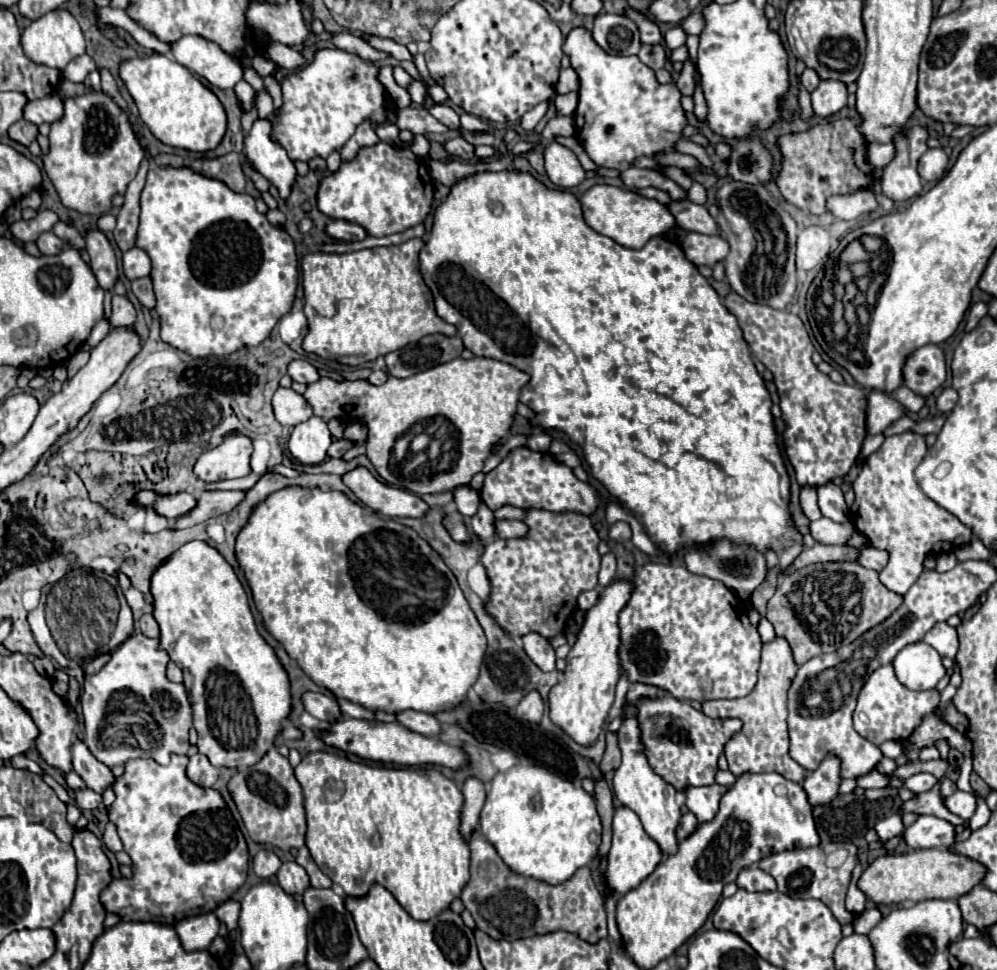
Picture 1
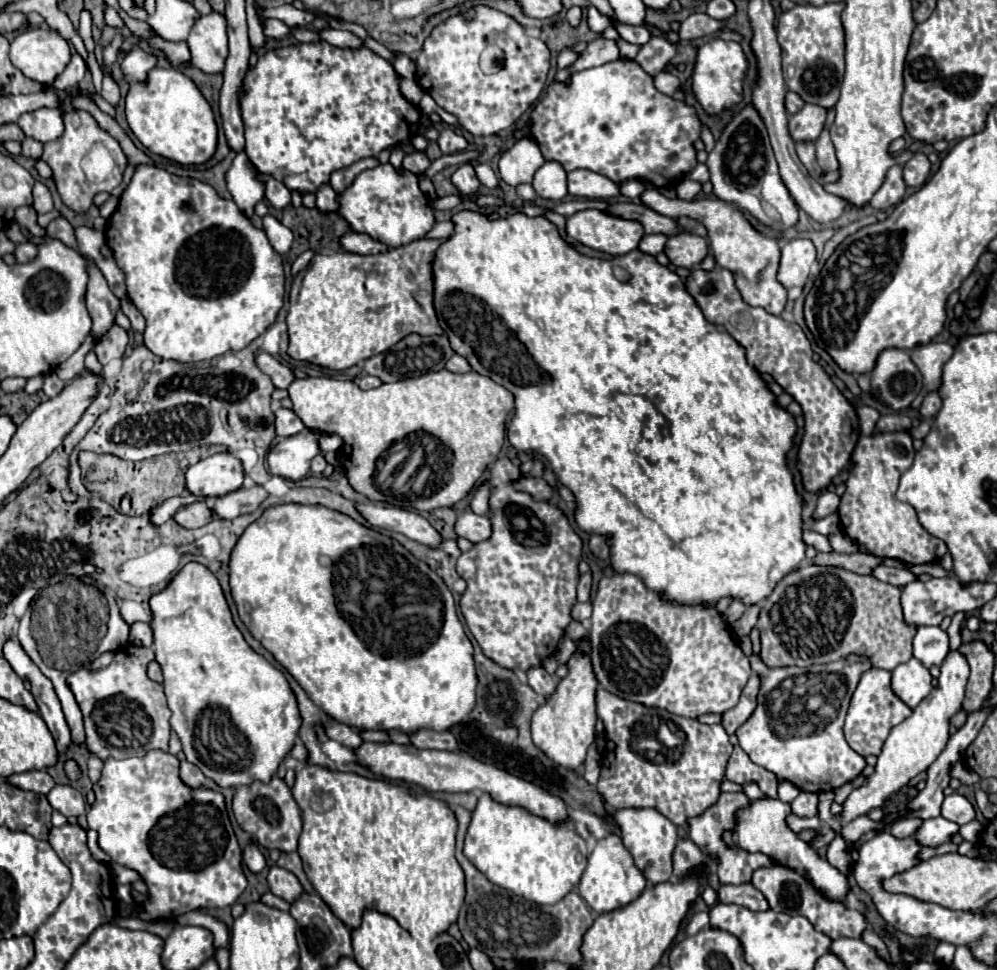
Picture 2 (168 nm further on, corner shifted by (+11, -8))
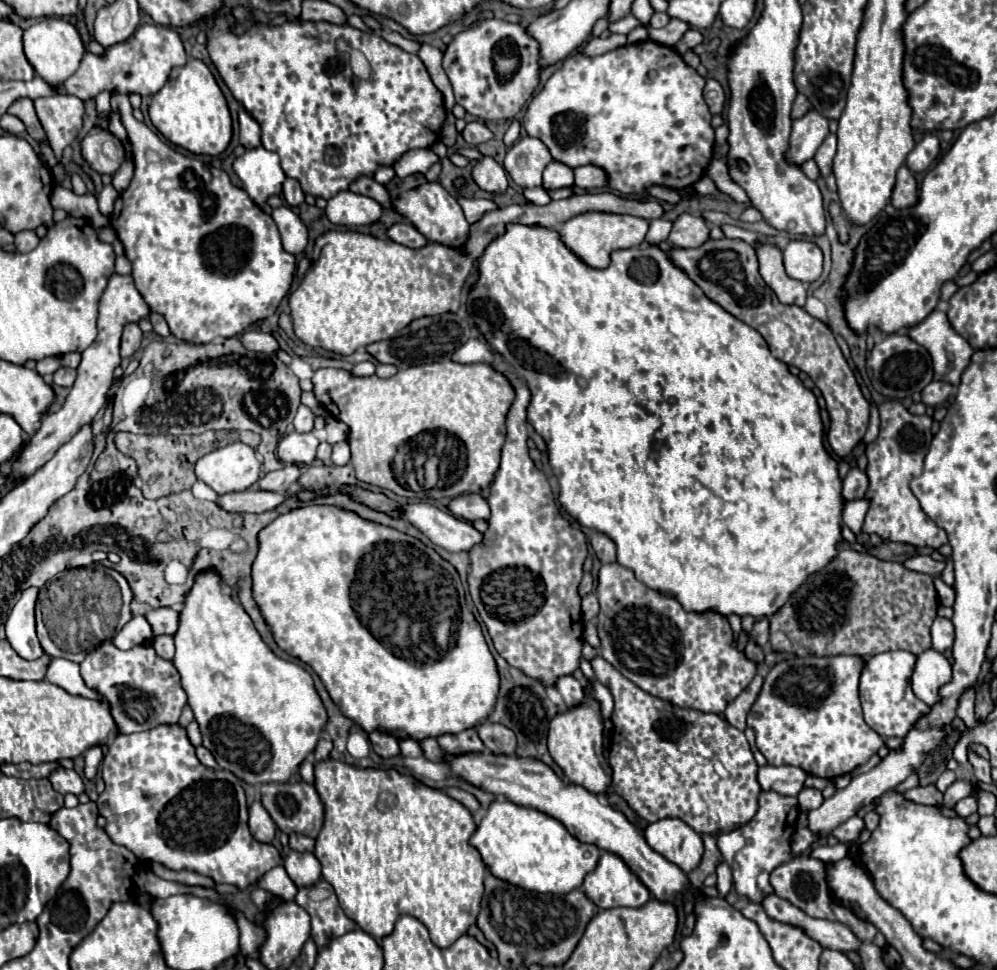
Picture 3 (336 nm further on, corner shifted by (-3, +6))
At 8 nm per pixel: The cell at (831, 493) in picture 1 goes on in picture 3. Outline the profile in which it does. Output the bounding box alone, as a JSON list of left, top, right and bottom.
[842,467,868,501]

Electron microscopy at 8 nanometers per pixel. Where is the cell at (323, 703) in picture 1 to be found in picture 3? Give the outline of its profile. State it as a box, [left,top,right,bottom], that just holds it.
[370,731,400,757]

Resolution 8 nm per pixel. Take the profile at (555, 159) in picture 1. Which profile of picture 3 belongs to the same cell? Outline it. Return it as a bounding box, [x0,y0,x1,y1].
[544,161,574,189]

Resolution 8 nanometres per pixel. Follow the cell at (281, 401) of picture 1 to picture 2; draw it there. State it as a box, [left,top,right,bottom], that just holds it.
[276,409,304,437]

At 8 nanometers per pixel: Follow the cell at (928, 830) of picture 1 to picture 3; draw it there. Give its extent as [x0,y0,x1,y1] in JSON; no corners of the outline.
[954,797,976,819]

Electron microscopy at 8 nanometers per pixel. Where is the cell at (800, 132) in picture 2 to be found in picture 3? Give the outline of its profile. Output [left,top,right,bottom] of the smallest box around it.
[788,109,830,165]

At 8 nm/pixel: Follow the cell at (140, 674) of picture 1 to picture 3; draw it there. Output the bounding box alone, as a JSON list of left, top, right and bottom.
[80,641,186,735]

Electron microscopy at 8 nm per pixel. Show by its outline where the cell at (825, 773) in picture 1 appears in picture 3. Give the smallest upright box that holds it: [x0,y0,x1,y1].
[798,789,824,811]

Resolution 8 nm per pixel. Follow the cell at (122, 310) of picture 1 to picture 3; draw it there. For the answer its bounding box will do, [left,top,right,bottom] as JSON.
[120,323,142,357]

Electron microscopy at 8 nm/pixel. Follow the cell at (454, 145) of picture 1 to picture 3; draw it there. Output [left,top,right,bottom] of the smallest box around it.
[472,157,508,193]

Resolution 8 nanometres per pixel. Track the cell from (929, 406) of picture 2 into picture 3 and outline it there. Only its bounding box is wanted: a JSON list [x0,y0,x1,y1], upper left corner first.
[922,381,954,407]

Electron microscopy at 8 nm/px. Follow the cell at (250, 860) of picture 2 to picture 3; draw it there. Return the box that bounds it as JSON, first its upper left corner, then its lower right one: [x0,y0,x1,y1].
[250,801,276,843]

